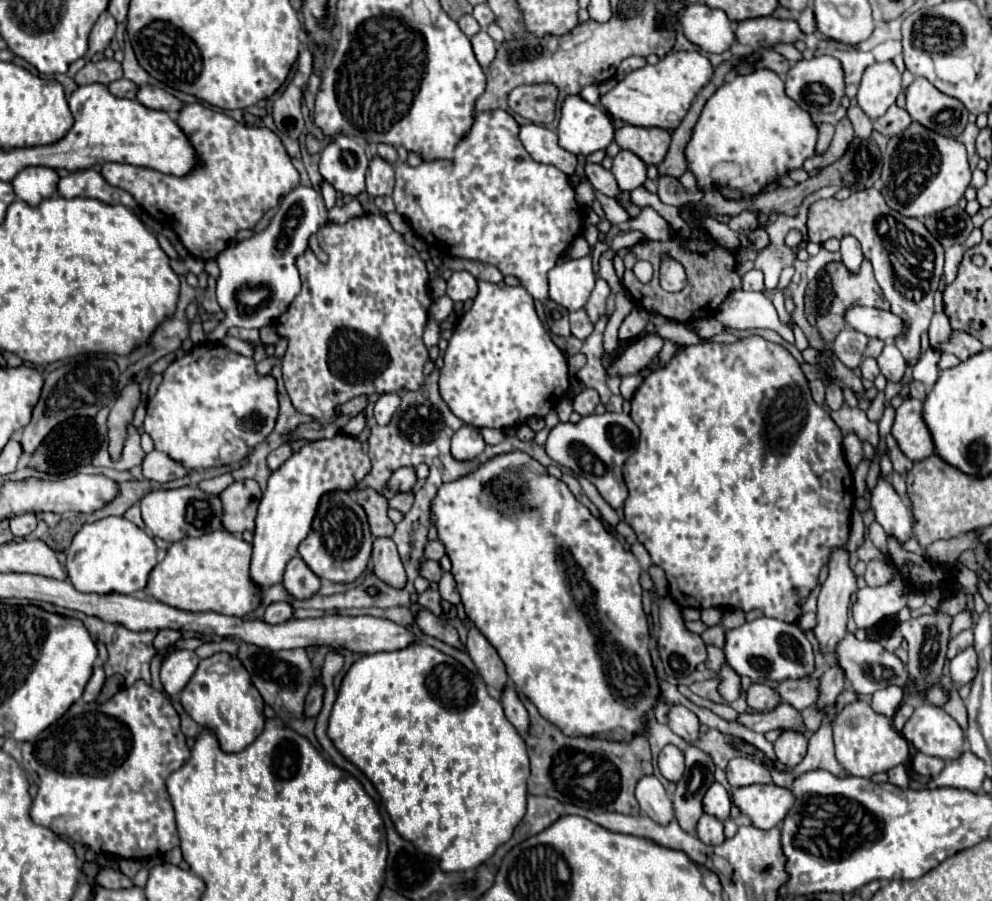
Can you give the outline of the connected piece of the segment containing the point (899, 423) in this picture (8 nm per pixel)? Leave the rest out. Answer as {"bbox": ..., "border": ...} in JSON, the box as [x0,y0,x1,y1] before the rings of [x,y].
{"bbox":[891,398,935,460],"border":[[[915,398],[903,400],[903,404],[896,409],[895,421],[891,434],[897,440],[901,452],[909,460],[923,460],[935,452],[931,434],[921,418],[923,402]]]}

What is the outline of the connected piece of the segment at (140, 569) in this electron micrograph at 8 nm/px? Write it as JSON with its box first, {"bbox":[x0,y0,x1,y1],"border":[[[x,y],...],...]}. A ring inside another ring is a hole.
{"bbox":[65,516,157,594],"border":[[[109,516],[91,524],[85,524],[75,536],[67,552],[65,570],[71,584],[79,592],[95,594],[133,594],[147,586],[149,574],[157,564],[157,546],[139,526],[119,516]]]}

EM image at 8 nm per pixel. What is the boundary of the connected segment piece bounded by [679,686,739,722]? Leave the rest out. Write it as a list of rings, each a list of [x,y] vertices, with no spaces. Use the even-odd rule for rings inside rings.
[[[679,686],[679,692],[681,692],[683,696],[687,696],[689,700],[693,700],[695,704],[699,704],[699,706],[705,706],[705,708],[713,710],[717,716],[721,716],[721,718],[723,718],[723,720],[727,720],[727,722],[735,722],[735,720],[737,720],[737,716],[739,716],[739,714],[737,714],[729,704],[713,704],[713,702],[709,702],[709,700],[703,700],[703,698],[699,698],[699,696],[691,694],[687,686]]]

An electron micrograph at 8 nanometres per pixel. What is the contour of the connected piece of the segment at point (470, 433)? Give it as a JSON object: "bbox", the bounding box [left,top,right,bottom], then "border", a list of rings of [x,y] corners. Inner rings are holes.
{"bbox":[451,424,485,460],"border":[[[463,424],[451,438],[451,454],[459,460],[475,458],[477,454],[483,452],[485,440],[481,436],[481,430],[477,426]]]}

